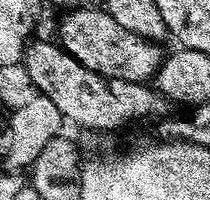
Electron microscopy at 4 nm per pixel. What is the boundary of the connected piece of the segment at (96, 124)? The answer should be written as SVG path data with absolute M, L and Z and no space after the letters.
M29 42L22 64L39 94L44 95L58 108L63 118L92 131L114 131L136 121L167 118L172 105L155 86L121 79L107 79L94 69L86 69L70 53L66 53L59 42Z

